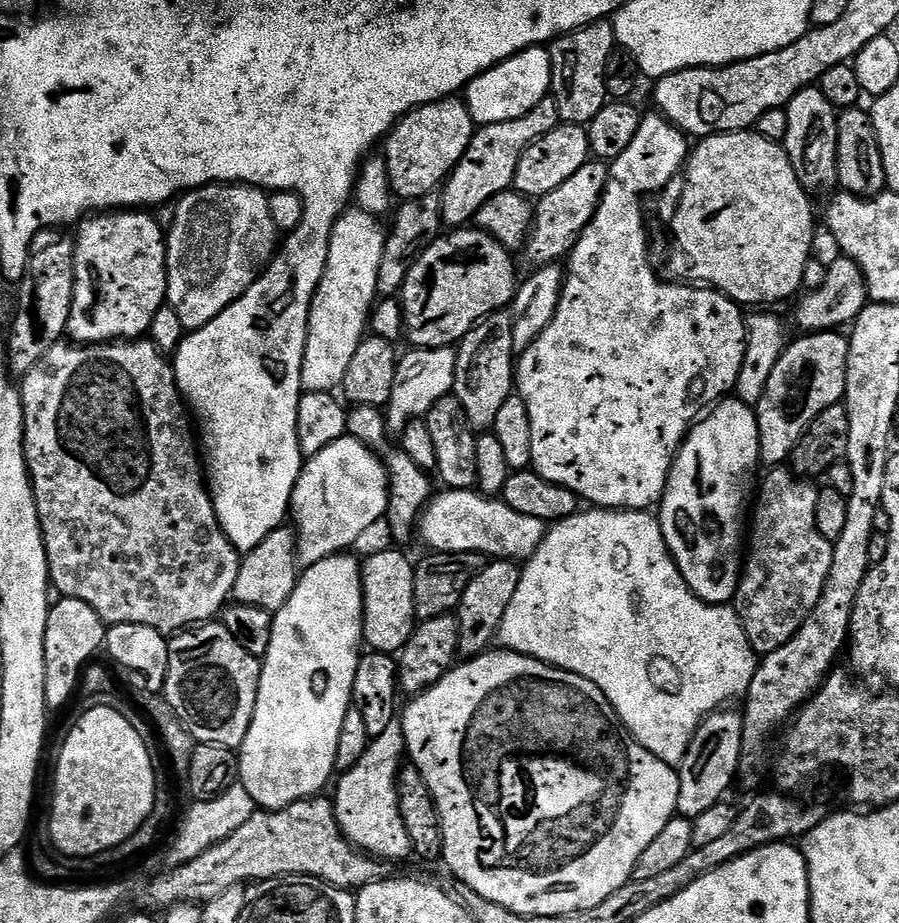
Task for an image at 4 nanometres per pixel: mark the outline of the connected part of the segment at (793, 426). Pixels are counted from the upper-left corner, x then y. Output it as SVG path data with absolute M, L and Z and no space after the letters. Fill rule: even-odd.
M834 331L814 332L801 335L801 340L794 339L787 345L778 358L769 382L766 383L762 398L754 407L758 430L760 431L760 464L780 466L791 457L792 452L803 438L804 432L830 406L841 403L846 390L846 370L848 369L848 338L839 337Z

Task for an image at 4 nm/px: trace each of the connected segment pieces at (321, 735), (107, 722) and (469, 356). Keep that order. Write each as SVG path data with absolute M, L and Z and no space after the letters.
M337 554L317 564L307 565L299 573L294 594L290 594L286 606L282 606L279 612L275 613L272 621L270 650L262 658L254 722L250 722L250 730L246 734L244 744L238 749L238 780L250 794L250 798L256 803L257 809L275 810L290 806L299 800L311 800L319 797L323 793L320 791L327 786L328 779L334 776L336 772L338 733L342 731L342 718L346 718L349 708L352 707L354 674L358 670L364 639L364 587L360 581L361 567L361 561L359 559L356 561L352 554Z
M95 708L80 712L80 721L68 732L60 757L56 760L56 793L52 796L52 821L48 828L50 839L59 852L73 858L91 858L117 848L150 814L156 797L154 774L157 765L152 765L148 744L140 732L123 716L120 708Z
M507 311L492 313L464 335L456 353L456 387L454 395L466 410L468 426L473 430L491 430L502 402L514 392L514 334Z

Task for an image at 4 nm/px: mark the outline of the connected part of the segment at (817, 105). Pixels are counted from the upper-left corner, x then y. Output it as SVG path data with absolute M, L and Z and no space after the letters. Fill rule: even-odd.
M819 87L803 88L786 109L788 125L786 138L782 142L784 153L798 174L800 185L805 192L815 194L819 188L828 188L837 183L836 155L838 154L838 126L836 125L837 109L821 94Z

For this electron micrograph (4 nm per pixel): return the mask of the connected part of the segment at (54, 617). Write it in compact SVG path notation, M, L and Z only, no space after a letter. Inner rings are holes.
M65 596L57 599L48 609L46 638L44 639L44 665L46 666L46 690L44 697L49 709L64 708L68 699L78 692L80 677L96 651L104 648L106 625L86 602Z

